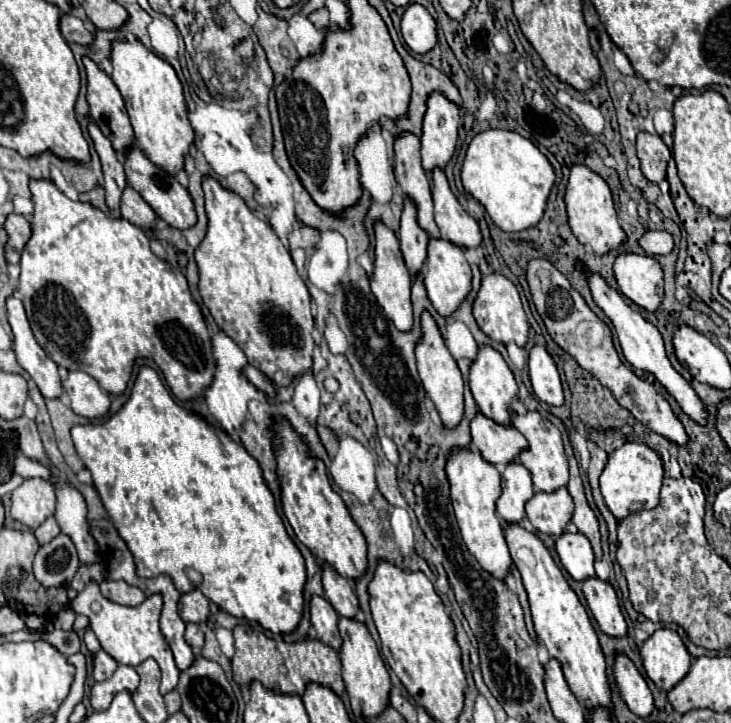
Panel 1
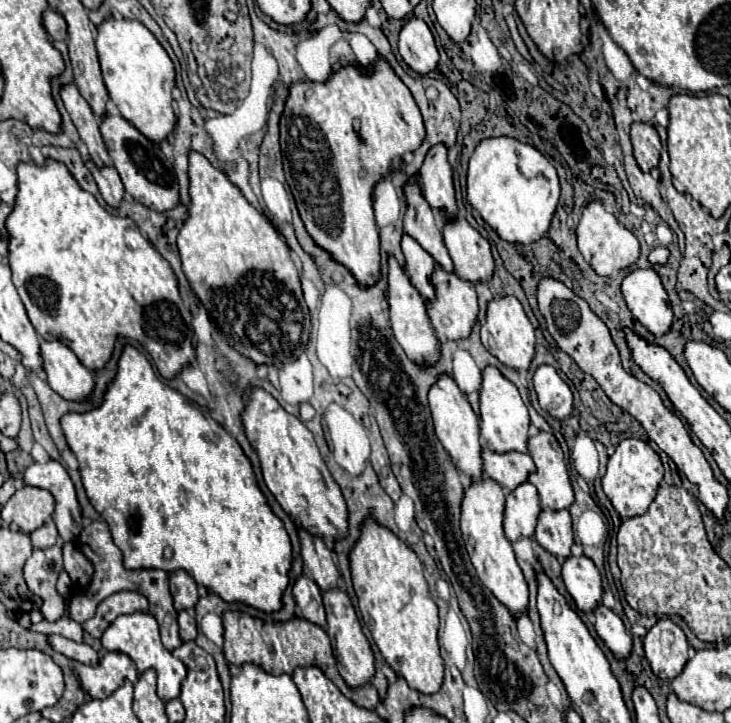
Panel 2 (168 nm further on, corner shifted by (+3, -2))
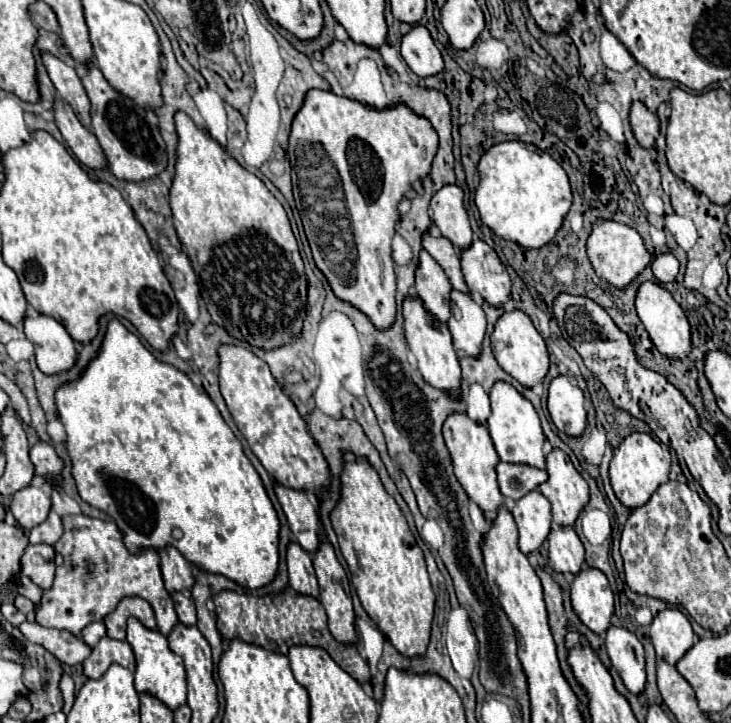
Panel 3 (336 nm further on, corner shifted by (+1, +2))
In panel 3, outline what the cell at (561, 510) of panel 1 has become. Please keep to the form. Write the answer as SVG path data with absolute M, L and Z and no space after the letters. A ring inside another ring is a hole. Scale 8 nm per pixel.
M553 527L549 533L549 565L557 573L577 575L585 563L585 549L573 527Z

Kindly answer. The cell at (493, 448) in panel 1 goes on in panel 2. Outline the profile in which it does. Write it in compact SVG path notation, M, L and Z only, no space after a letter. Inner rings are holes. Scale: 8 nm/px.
M483 443L483 471L505 491L511 491L527 481L527 475L535 471L535 463L529 453L491 453Z

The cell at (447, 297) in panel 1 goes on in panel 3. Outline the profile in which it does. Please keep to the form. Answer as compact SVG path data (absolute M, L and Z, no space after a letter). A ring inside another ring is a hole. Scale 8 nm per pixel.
M451 291L451 319L447 325L453 335L453 347L477 359L481 355L487 321L481 305L469 293Z

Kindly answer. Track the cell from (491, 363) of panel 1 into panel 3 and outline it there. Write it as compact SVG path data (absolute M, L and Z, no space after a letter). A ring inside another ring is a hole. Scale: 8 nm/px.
M503 381L493 385L489 397L491 397L493 411L487 421L487 429L491 433L493 445L501 457L501 461L545 469L545 453L543 453L545 433L541 429L541 421L539 421L535 407L521 393L517 393L509 383L503 383Z

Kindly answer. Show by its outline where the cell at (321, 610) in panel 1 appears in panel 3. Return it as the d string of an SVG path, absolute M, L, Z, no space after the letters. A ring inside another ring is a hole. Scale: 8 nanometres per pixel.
M289 541L287 545L287 571L291 589L295 589L297 593L319 597L319 585L311 555L305 549L301 549L301 545L295 541Z

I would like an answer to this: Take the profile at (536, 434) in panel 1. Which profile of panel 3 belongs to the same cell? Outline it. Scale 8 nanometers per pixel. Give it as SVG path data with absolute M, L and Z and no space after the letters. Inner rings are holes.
M553 449L547 455L547 473L549 481L543 483L539 491L553 507L553 523L573 527L579 513L589 503L589 485L561 449Z

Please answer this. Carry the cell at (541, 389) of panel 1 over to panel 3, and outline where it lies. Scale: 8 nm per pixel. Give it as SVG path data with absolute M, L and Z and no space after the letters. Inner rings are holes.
M559 375L549 387L549 413L559 431L569 437L581 437L587 427L587 411L583 391L569 381L569 377Z

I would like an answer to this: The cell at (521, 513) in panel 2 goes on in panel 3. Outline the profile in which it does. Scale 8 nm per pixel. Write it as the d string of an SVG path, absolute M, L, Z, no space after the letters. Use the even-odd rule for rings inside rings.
M531 491L517 501L511 511L519 527L519 549L529 555L537 551L551 531L551 505L539 491Z

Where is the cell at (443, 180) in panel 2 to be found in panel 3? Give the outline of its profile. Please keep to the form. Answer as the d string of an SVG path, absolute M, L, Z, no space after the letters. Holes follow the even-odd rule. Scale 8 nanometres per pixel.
M445 185L441 191L437 191L431 199L431 211L431 219L445 239L449 239L457 249L467 249L471 245L471 227L463 207L461 187Z

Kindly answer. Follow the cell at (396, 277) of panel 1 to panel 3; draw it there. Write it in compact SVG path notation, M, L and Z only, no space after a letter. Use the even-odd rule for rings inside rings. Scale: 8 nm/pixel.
M417 297L405 299L403 317L405 317L405 339L407 339L407 345L409 345L411 353L417 357L419 371L421 371L423 379L429 385L433 385L435 389L441 389L441 391L449 393L449 397L459 399L461 367L459 367L459 359L457 359L455 349L453 349L453 341L451 341L451 333L449 333L447 325L437 321L437 319L433 319L423 309L421 299L417 299Z

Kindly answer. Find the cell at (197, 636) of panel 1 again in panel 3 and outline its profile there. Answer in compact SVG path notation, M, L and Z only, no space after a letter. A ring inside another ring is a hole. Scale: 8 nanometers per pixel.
M171 593L171 597L173 597L173 603L175 603L175 611L177 611L179 621L183 625L195 625L197 617L195 617L193 601L185 593Z

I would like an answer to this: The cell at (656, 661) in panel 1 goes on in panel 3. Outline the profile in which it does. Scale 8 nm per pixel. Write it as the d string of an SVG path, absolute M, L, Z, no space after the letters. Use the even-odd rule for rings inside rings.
M679 609L659 611L649 627L649 637L655 645L657 657L671 665L675 665L697 641L687 615L683 615Z

